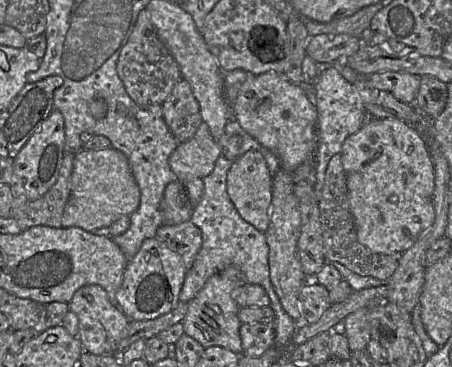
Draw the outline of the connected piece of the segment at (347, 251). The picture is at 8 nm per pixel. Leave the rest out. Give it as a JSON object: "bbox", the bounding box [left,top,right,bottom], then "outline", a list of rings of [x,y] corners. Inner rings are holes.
{"bbox":[318,154,402,282],"outline":[[[335,154],[328,163],[318,206],[326,261],[335,261],[358,275],[370,276],[382,282],[387,282],[397,269],[402,253],[374,253],[358,241],[349,206],[348,189],[341,154]]]}

